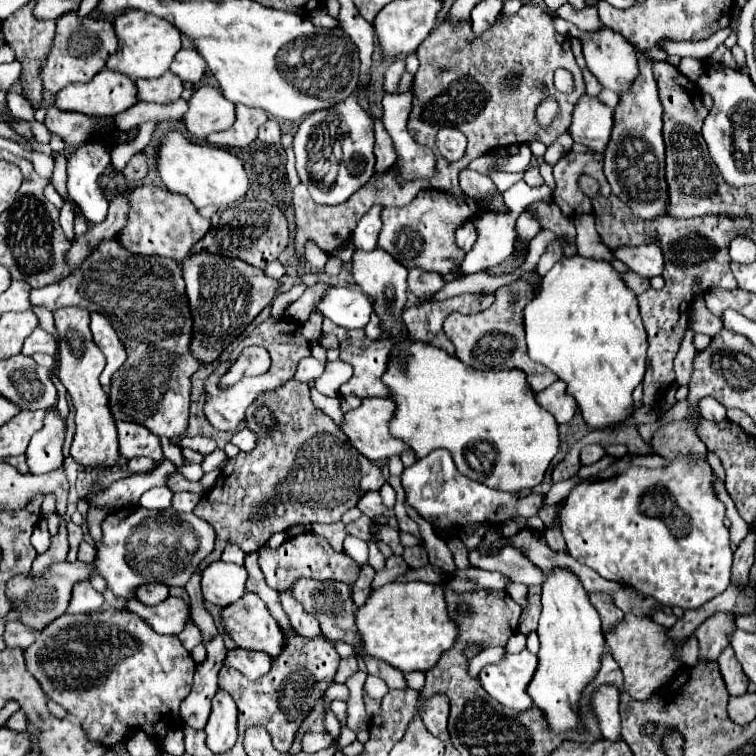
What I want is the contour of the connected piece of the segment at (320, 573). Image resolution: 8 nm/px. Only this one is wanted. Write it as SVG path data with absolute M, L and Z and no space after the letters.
M305 532L293 538L287 538L277 550L269 552L265 548L259 550L259 566L265 574L265 580L275 590L291 588L299 578L313 578L313 580L337 580L345 584L353 584L359 576L361 566L345 552L333 550L333 546L315 532Z

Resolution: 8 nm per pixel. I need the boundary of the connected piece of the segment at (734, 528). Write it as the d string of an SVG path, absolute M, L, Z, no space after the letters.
M717 479L713 484L715 484L715 492L717 492L719 500L725 504L725 515L731 523L729 528L730 540L738 545L748 534L749 525L739 516L733 500L725 489L724 483Z

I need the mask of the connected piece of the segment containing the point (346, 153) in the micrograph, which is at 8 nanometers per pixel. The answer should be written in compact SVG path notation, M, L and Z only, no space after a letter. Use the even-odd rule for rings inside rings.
M353 94L343 104L335 104L335 108L307 116L295 134L293 150L297 156L297 174L309 188L311 198L317 204L341 204L365 186L375 172L373 120L359 106L357 94ZM335 146L341 148L341 156L335 154Z

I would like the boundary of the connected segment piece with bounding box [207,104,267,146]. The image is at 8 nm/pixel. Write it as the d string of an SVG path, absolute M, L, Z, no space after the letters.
M237 104L235 124L225 132L215 132L207 136L207 142L213 146L247 146L257 138L257 130L265 120L267 114L263 110Z

